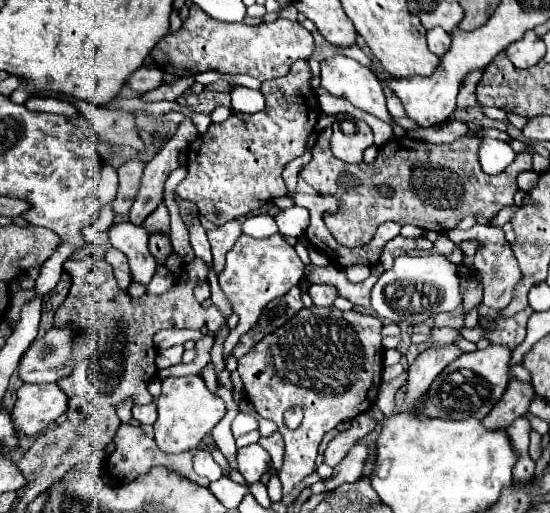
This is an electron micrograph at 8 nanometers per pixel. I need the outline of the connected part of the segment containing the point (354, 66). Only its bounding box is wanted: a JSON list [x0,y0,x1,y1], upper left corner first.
[320,55,407,137]

